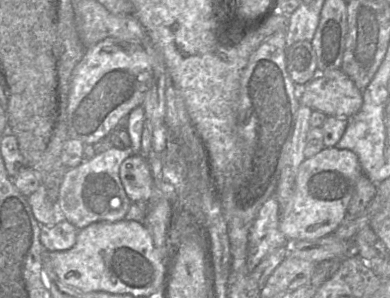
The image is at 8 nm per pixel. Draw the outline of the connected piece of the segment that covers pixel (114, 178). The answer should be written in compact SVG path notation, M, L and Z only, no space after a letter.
M135 108L125 119L131 144L127 148L107 148L79 166L67 169L59 191L58 203L65 220L81 230L95 222L118 222L125 218L133 202L122 185L119 170L122 162L135 153L141 153L141 138L146 120L145 109Z

